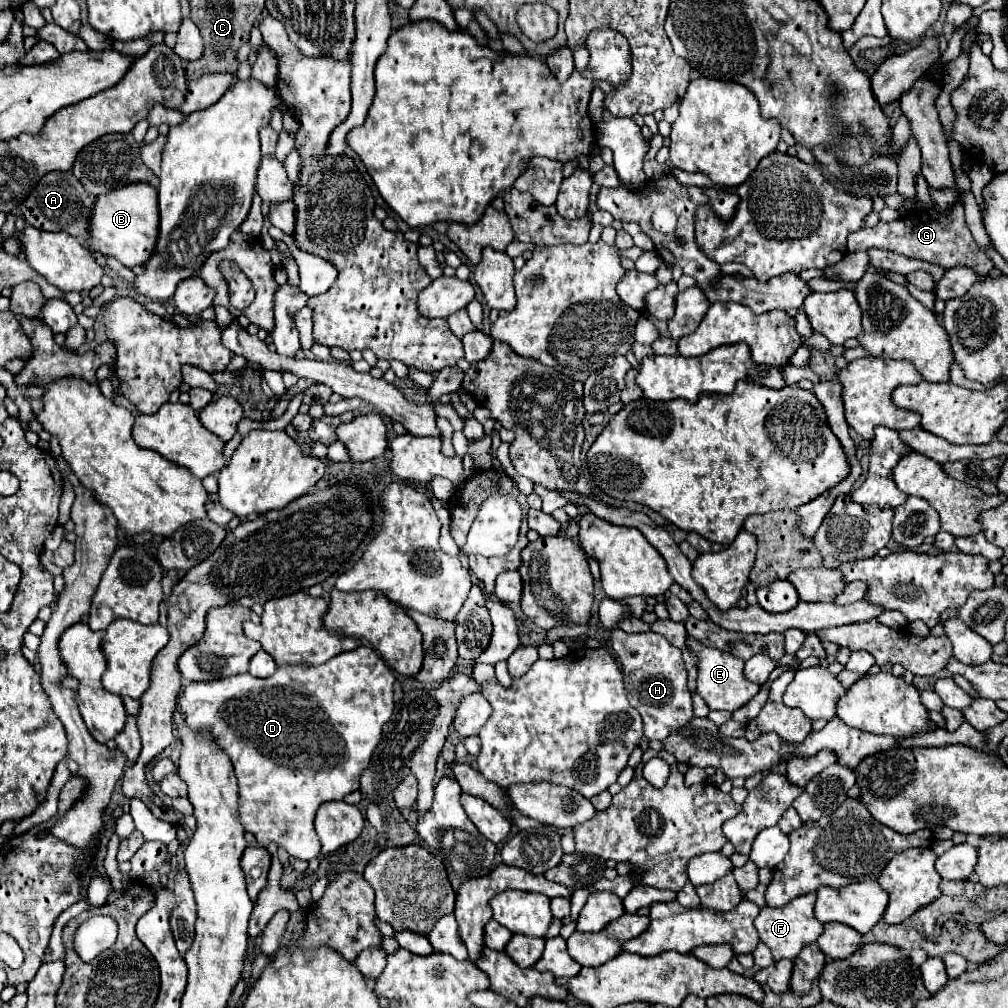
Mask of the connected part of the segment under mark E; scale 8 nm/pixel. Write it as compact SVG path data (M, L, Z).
M690 634L686 636L686 648L696 656L696 670L698 670L696 692L704 698L704 702L710 706L710 710L730 710L730 712L734 712L736 708L744 706L758 692L758 686L750 684L750 680L744 678L744 672L742 672L744 660L738 660L730 652L720 652L718 648L706 646Z

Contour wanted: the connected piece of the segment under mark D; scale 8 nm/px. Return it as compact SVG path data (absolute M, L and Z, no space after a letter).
M360 646L356 650L344 652L342 656L334 656L334 660L328 660L326 664L318 664L314 668L278 668L270 678L254 678L250 674L242 674L242 676L230 676L226 680L212 680L212 682L202 682L202 684L186 684L186 688L180 692L178 696L178 706L188 722L188 726L192 728L208 728L212 730L218 746L222 746L222 750L226 750L226 754L230 756L232 764L234 764L234 772L238 778L238 814L240 814L240 824L246 832L254 834L258 846L266 848L268 844L276 844L278 848L284 848L290 856L298 858L298 860L312 860L318 858L322 852L320 840L314 832L314 816L316 810L322 802L328 800L342 800L346 794L354 792L360 788L360 776L366 770L366 766L370 764L370 758L380 742L382 736L382 726L390 720L392 710L394 710L394 698L392 698L392 686L394 686L394 674L388 668L388 664L368 646Z

